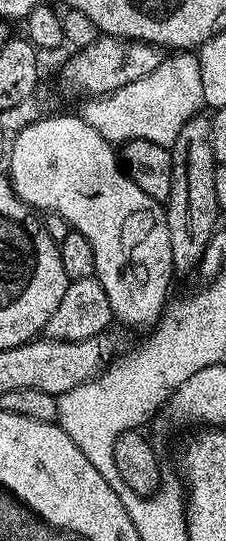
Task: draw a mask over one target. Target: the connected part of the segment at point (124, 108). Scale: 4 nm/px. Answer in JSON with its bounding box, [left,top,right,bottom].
[79,52,205,148]

